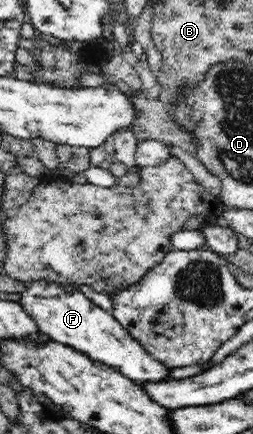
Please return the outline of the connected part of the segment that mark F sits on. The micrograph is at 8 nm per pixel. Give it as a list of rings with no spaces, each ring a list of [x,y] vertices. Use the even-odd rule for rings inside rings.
[[[31,282],[28,287],[20,294],[20,305],[26,309],[26,312],[34,317],[38,324],[40,332],[44,332],[51,340],[63,343],[68,347],[81,351],[83,354],[90,356],[93,360],[106,364],[114,368],[131,381],[140,383],[162,383],[163,380],[170,379],[168,371],[171,371],[169,365],[165,365],[157,357],[153,357],[145,348],[142,347],[138,340],[135,340],[131,333],[123,328],[123,325],[115,320],[110,311],[103,310],[93,301],[72,285],[60,285],[59,283]]]

